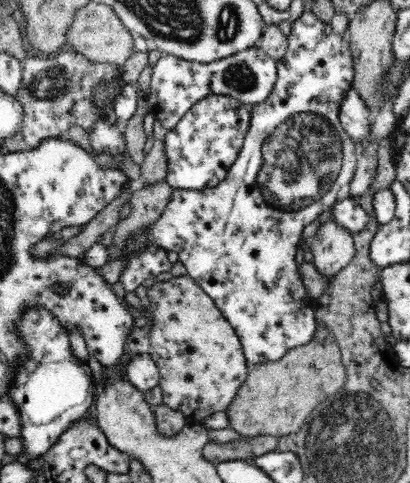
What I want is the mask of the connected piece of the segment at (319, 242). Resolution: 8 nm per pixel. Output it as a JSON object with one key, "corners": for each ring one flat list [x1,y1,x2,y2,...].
{"corners":[[330,219,322,224,316,236,310,239,308,250,314,256,314,268,320,276,334,280,356,256,352,233]]}

